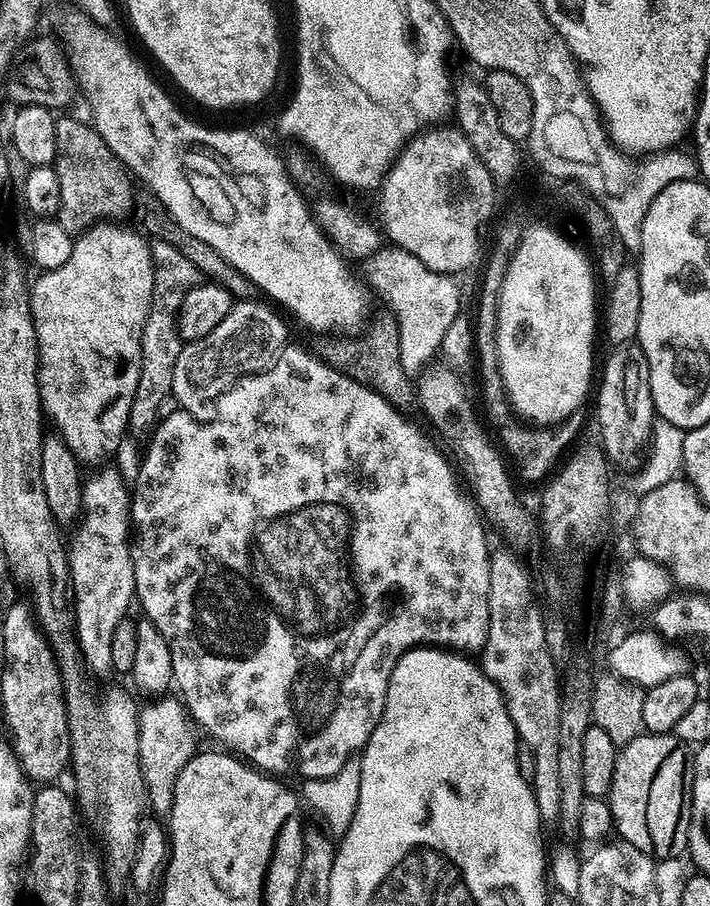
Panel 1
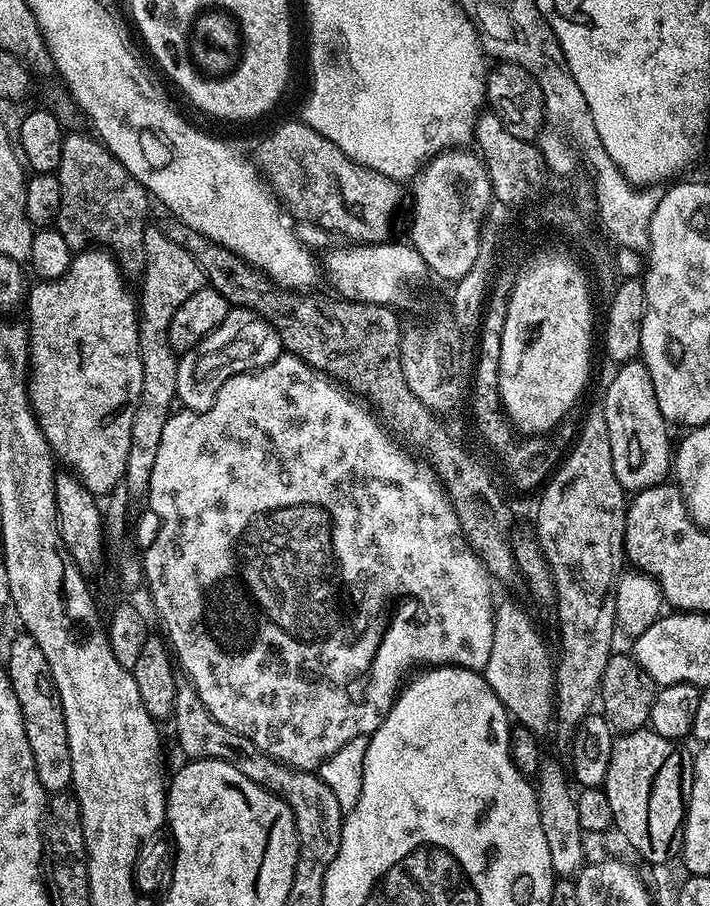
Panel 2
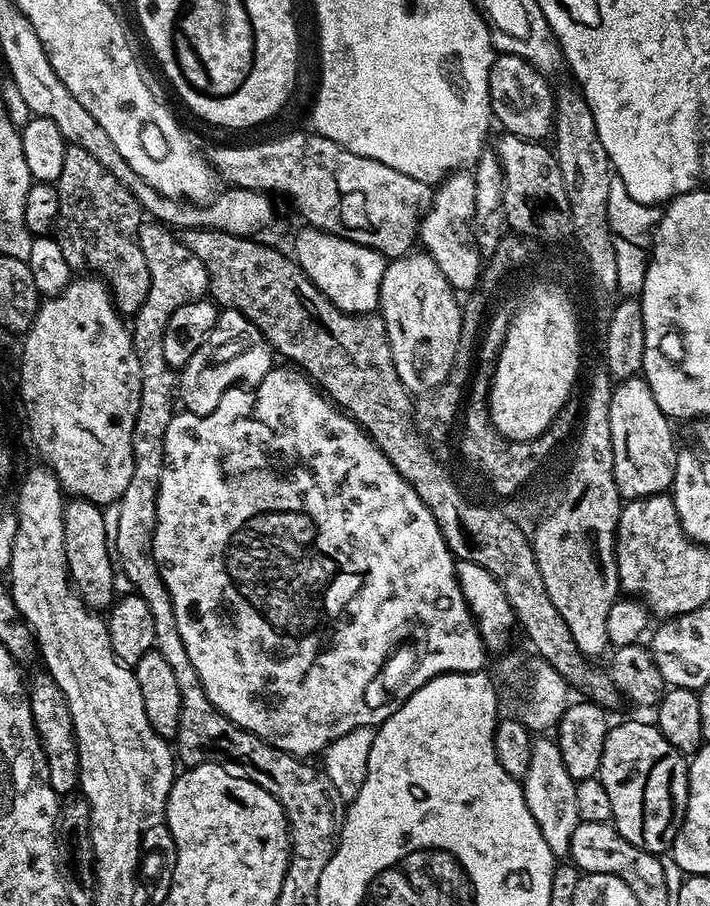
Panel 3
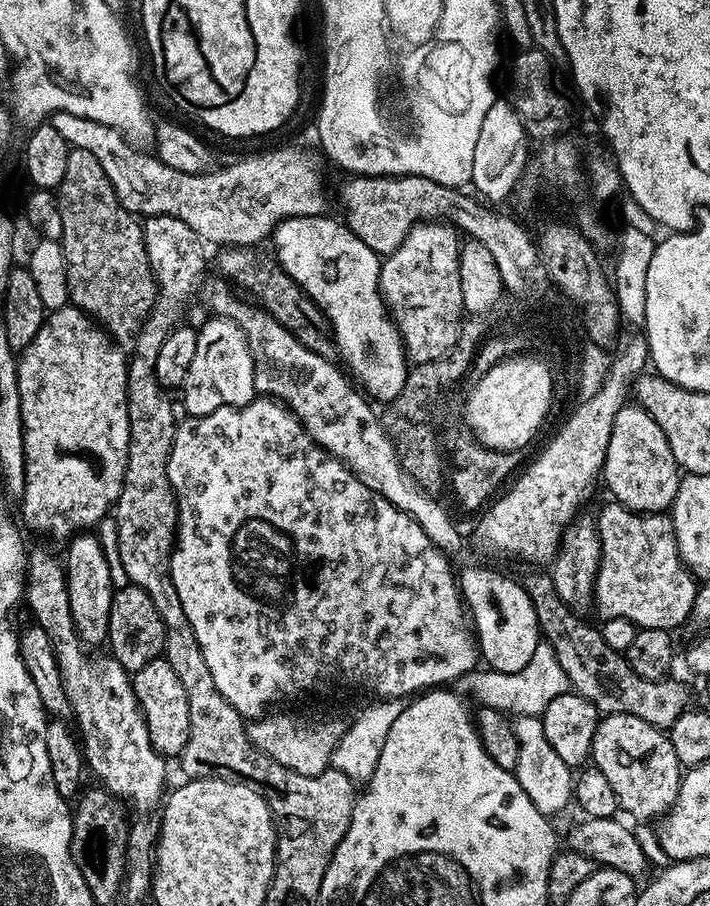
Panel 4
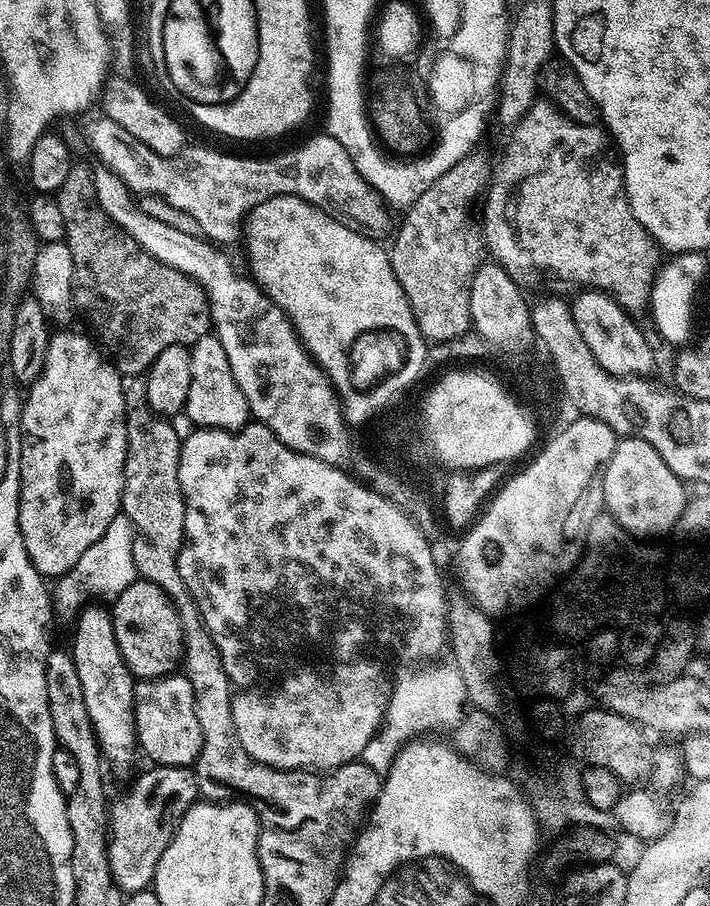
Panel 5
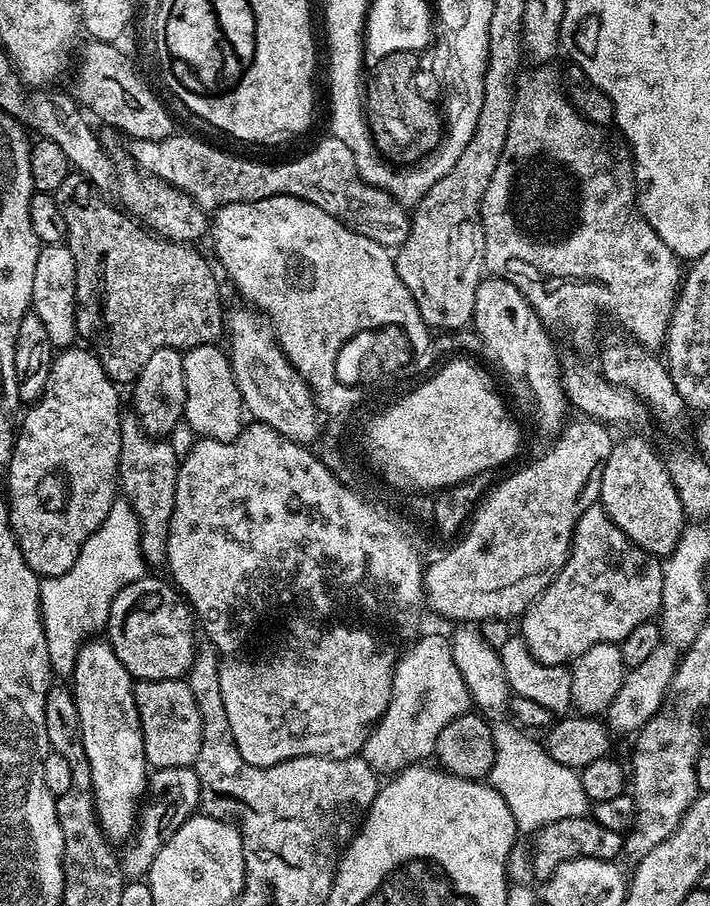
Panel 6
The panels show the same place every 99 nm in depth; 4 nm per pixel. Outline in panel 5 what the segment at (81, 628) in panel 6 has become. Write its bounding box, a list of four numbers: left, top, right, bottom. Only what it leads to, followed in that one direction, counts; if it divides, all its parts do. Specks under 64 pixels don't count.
[59,514,138,610]

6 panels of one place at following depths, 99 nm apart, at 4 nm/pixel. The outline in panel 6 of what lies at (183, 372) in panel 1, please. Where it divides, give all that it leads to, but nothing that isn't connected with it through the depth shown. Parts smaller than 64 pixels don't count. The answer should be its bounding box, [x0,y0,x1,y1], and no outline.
[183,344,246,440]

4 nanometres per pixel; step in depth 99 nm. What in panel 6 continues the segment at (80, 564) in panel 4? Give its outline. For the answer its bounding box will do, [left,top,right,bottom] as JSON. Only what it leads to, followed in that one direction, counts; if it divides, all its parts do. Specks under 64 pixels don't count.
[70,638,150,842]

